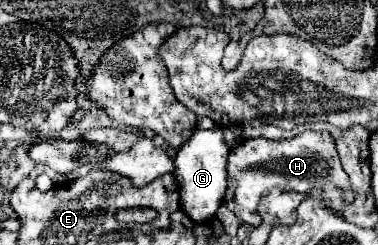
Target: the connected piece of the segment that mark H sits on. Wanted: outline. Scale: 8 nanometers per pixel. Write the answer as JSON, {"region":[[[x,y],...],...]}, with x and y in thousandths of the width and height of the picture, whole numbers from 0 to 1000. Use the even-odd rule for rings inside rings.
{"region":[[[804,535],[772,567],[751,576],[709,576],[709,567],[656,567],[640,592],[614,600],[608,641],[603,641],[603,763],[593,796],[593,829],[619,861],[635,902],[677,927],[688,918],[688,886],[672,886],[672,861],[688,829],[688,796],[714,771],[714,763],[741,763],[757,780],[788,780],[788,788],[815,788],[836,763],[852,763],[857,747],[889,747],[915,820],[931,820],[937,796],[926,788],[926,747],[921,714],[905,686],[899,641],[884,616],[884,596],[852,600],[854,571],[881,571],[878,555],[854,535],[844,551],[833,535]],[[849,551],[857,559],[852,563]],[[844,580],[849,580],[849,592]],[[614,780],[614,788],[608,788]]]}

